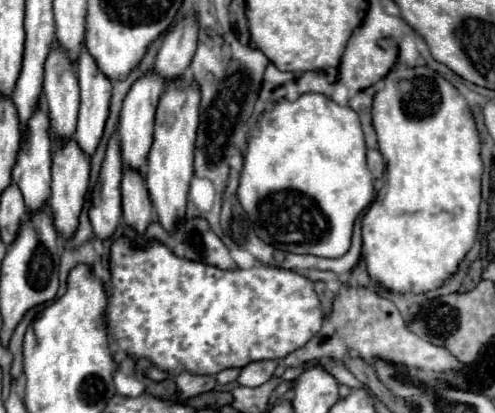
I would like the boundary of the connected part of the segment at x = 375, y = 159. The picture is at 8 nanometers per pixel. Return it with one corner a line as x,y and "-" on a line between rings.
369,149
369,151
367,151
367,165
369,165
371,173
373,173
377,179
383,177
383,173
385,173
385,161
383,161
383,157
381,157
381,153
379,153
377,149

